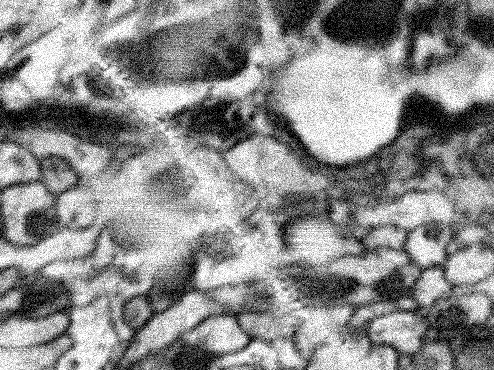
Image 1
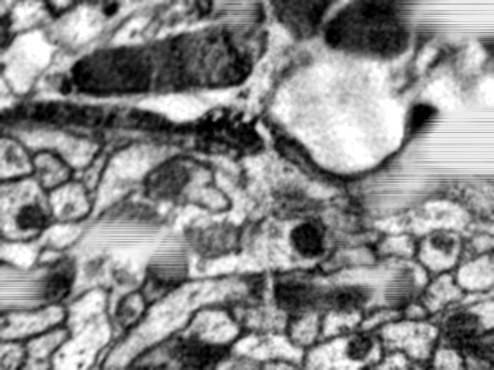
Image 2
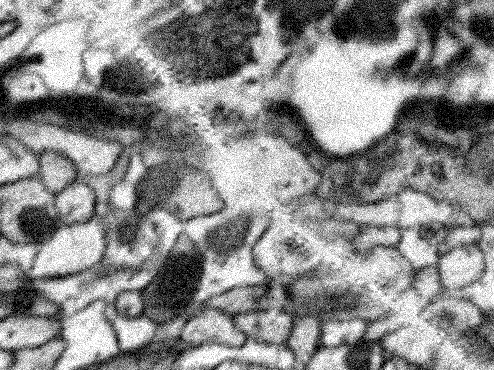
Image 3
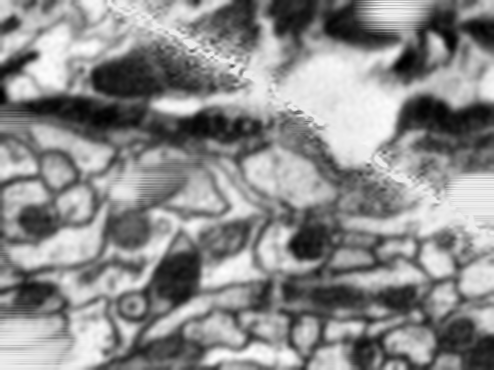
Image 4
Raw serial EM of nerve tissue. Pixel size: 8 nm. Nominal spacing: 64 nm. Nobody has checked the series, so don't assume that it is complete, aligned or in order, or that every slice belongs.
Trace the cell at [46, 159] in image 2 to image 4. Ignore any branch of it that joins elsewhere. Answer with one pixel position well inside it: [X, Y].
[56, 172]

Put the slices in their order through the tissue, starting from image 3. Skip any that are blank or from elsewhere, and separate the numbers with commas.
3, 4, 1, 2

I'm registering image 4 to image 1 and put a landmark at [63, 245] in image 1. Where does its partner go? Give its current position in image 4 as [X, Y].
[63, 243]

